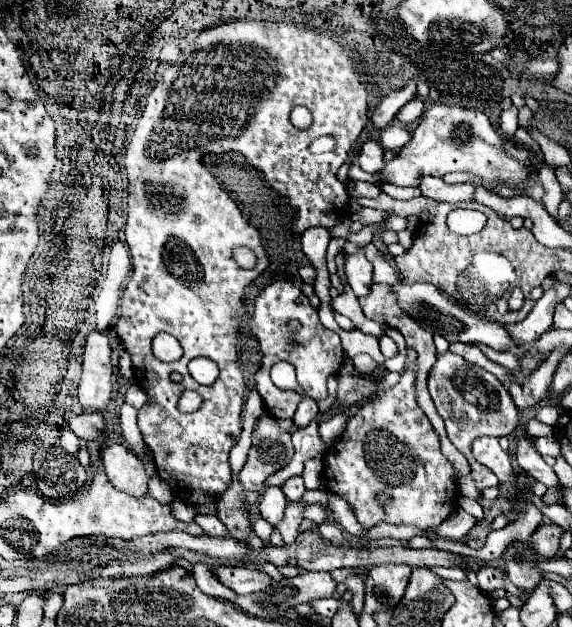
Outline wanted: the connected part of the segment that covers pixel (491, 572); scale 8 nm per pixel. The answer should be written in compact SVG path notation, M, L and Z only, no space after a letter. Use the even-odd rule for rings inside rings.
M481 566L477 570L477 580L479 580L479 588L483 592L491 592L491 590L497 590L497 588L505 588L505 591L513 596L520 598L523 605L527 602L530 595L520 591L509 580L503 580L505 572L501 568L495 568L495 566Z

